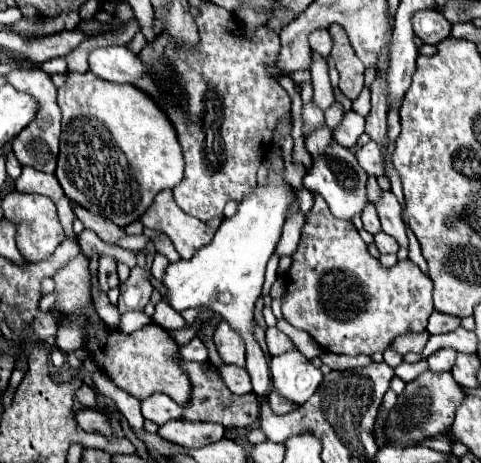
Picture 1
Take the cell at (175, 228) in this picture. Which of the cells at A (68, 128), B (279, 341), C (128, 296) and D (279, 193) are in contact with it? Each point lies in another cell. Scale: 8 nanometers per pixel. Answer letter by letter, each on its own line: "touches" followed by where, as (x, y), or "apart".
A: touches (153, 200)
B: apart
C: apart
D: touches (206, 243)

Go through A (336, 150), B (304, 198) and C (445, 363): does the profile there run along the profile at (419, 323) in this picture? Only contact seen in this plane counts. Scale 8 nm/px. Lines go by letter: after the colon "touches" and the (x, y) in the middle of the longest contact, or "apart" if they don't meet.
A: touches (329, 207)
B: touches (313, 203)
C: apart

